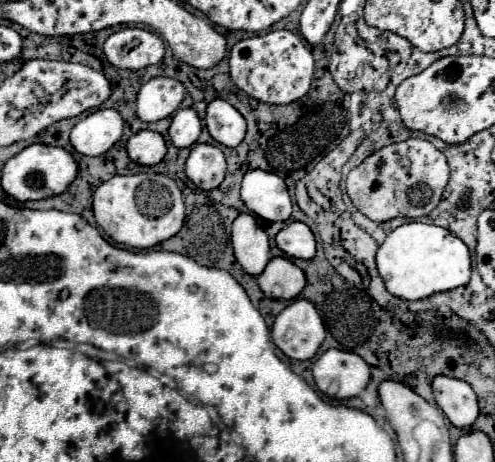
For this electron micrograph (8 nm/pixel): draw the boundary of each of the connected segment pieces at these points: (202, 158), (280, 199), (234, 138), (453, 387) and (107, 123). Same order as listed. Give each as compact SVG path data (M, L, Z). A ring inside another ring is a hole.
M196 144L186 160L186 176L202 190L218 188L226 174L226 158L218 146Z
M250 170L242 180L242 200L256 216L278 222L292 214L292 200L286 182L266 170Z
M216 98L208 104L206 128L216 142L236 148L244 140L246 120L232 104Z
M436 376L432 380L432 390L436 404L456 428L470 428L474 424L478 418L478 402L468 382L450 376Z
M100 108L82 118L70 132L70 144L84 156L100 156L110 150L124 132L124 120L114 108Z

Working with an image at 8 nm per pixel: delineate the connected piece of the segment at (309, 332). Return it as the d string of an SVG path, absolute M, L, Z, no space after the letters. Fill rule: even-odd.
M306 298L290 302L274 320L272 340L290 358L310 360L326 336L324 322Z

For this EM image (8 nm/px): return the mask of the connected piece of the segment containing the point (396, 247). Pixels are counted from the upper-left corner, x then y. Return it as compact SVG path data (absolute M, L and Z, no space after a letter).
M410 222L392 230L378 248L376 264L388 292L404 300L422 300L436 292L464 286L472 274L468 246L450 230L424 222Z

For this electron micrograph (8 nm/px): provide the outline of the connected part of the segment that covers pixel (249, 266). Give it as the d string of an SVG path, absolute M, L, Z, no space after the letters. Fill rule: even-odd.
M238 214L238 218L232 224L232 246L236 260L248 274L258 276L266 268L270 260L268 234L258 224L256 216Z

